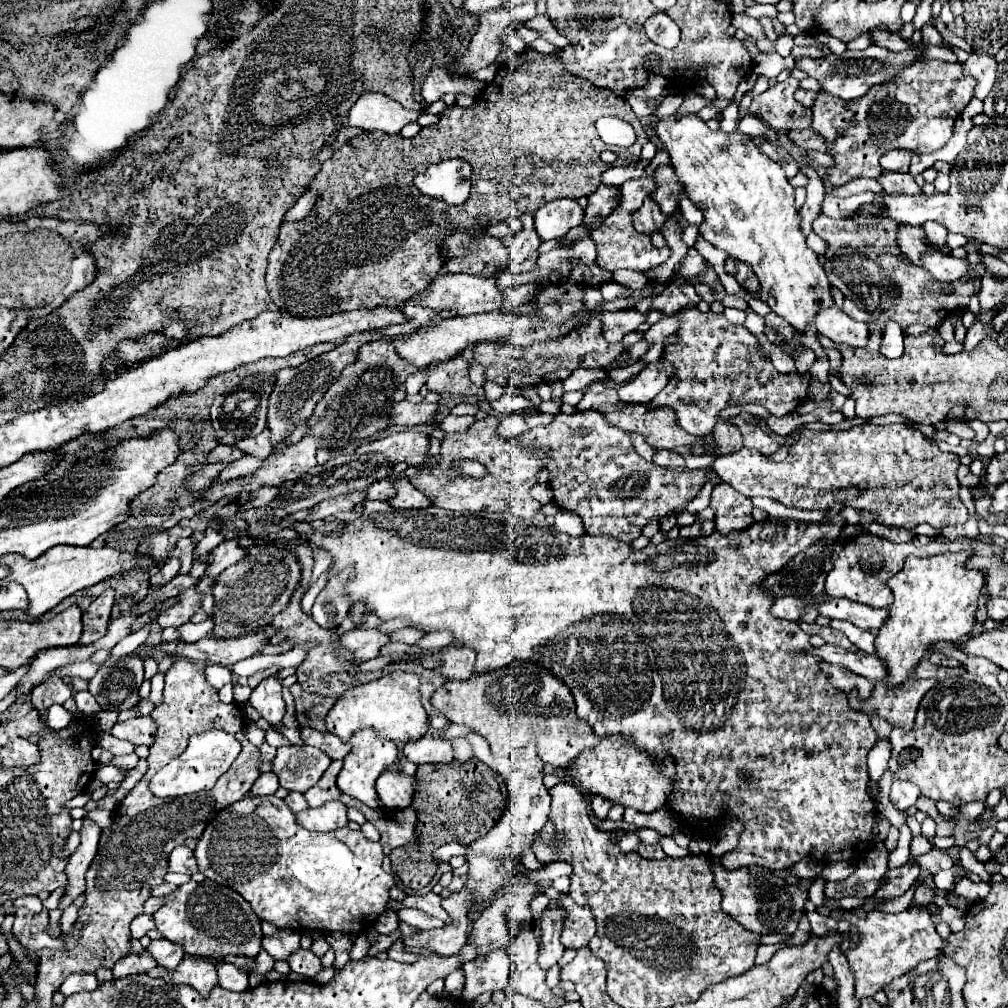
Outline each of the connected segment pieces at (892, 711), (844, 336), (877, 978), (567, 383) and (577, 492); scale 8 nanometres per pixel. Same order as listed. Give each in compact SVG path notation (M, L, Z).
M934 678L930 680L906 680L900 684L900 688L886 688L884 682L878 682L874 686L874 692L868 700L860 700L858 692L852 690L848 694L848 700L852 708L864 710L866 714L878 712L878 716L884 716L892 726L900 726L904 730L912 728L918 704L922 696L936 684Z
M824 308L816 314L816 328L830 340L848 346L866 346L868 328L864 322L852 320L840 308Z
M918 884L914 890L912 908L900 914L886 914L886 912L866 912L864 918L858 918L852 912L844 912L842 918L856 926L858 930L858 944L846 950L846 958L854 972L856 996L866 998L874 996L884 984L890 984L894 978L912 970L918 962L936 958L944 946L944 940L938 936L936 926L932 922L932 912L928 906L934 904L934 890L926 884Z
M579 367L563 383L564 392L584 391L595 380L604 380L609 377L610 371L614 369L608 368L588 368Z
M598 410L560 412L550 426L518 436L518 444L550 450L546 452L550 456L546 470L552 474L554 502L568 512L576 512L584 522L586 534L614 536L624 542L634 542L650 518L662 518L694 500L706 484L706 474L714 472L712 468L672 472L644 460L634 450L630 434L612 426Z

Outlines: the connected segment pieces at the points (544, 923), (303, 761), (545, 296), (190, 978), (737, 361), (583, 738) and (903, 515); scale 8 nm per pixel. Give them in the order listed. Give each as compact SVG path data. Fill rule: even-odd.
M562 906L546 908L542 916L536 920L540 928L540 952L538 952L538 964L548 970L552 964L558 964L564 952L564 946L560 942L562 926L564 926L564 910Z
M280 746L272 760L272 772L276 772L282 788L304 794L320 780L330 762L324 752L312 746Z
M584 262L572 264L568 272L560 272L560 274L554 276L554 278L548 278L548 280L544 280L544 282L538 282L538 284L536 284L536 296L534 296L532 304L526 304L522 312L532 312L532 310L536 310L538 316L542 314L542 318L552 318L554 322L562 322L562 320L566 320L566 318L572 316L572 314L578 316L578 312L588 310L586 304L582 302L582 290L584 290L584 288L596 288L596 290L600 290L602 284L612 282L612 280L614 280L614 278L612 278L612 272L600 268L598 264L584 264Z
M184 956L184 960L174 970L166 970L162 966L156 966L152 970L148 970L146 974L152 978L162 978L174 986L188 984L188 986L196 988L202 996L208 996L210 988L218 986L216 966L210 960L196 958L196 956Z
M682 308L680 314L682 314L682 320L676 332L680 334L680 344L666 348L662 354L664 360L672 360L672 364L676 364L676 378L672 378L668 386L650 402L652 408L670 406L678 416L680 428L684 428L690 434L704 436L704 432L712 432L714 424L718 422L720 410L726 406L762 404L772 414L784 416L794 412L806 400L806 392L810 388L810 374L798 374L796 370L790 374L778 372L768 358L760 356L762 348L758 338L752 332L748 332L744 326L730 324L724 314L716 314L716 312L704 314L698 308Z
M514 660L506 670L472 674L468 680L446 680L434 694L432 706L450 722L466 724L482 734L494 756L508 756L508 750L520 750L530 740L540 742L540 758L552 768L568 768L576 756L598 744L586 720L576 716L576 704L570 688L546 666Z
M864 424L864 426L854 426L846 432L806 430L802 438L790 446L788 456L782 462L774 462L758 451L743 447L731 454L718 456L712 468L718 472L718 476L724 482L728 482L744 496L768 496L782 502L784 506L802 508L802 510L828 510L832 508L834 502L842 502L844 506L854 506L858 510L872 512L874 518L888 528L912 528L916 524L926 522L936 530L942 530L946 526L964 524L969 517L967 508L956 496L960 490L956 478L956 470L960 468L960 456L942 452L938 444L928 440L928 436L906 424L886 424L886 426Z

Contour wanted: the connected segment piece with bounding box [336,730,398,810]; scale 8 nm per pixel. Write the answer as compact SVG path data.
M358 730L350 740L348 744L352 746L350 752L344 756L344 766L336 778L336 786L352 796L352 798L358 798L360 802L364 802L366 806L378 810L382 806L378 794L376 794L376 778L390 768L390 764L396 762L396 756L398 756L398 748L396 744L392 744L390 740L378 740L376 734L372 730Z

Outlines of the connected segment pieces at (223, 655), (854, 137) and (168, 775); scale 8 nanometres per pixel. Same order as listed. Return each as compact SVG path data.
M264 630L252 632L252 636L242 636L240 640L212 640L212 636L204 636L202 640L194 644L184 642L168 642L160 644L158 650L164 654L180 654L188 660L200 660L206 664L220 664L220 666L232 666L244 658L250 658L254 654L260 654L260 650L270 644Z
M916 60L916 64L904 68L894 78L894 82L876 86L858 100L840 100L826 92L818 92L816 100L812 102L812 128L826 138L826 146L830 148L830 154L836 162L834 170L828 170L828 184L842 186L842 182L850 178L878 178L884 172L878 160L888 150L902 148L916 154L940 150L952 136L954 120L960 116L962 108L972 100L974 86L976 80L968 74L964 76L960 62L946 64L938 60Z
M206 730L206 732L194 734L188 742L186 752L174 758L172 762L168 762L160 772L152 776L150 788L156 796L167 800L181 798L192 792L202 792L214 786L214 780L218 780L230 768L230 764L236 760L240 750L242 750L240 742L224 730Z

